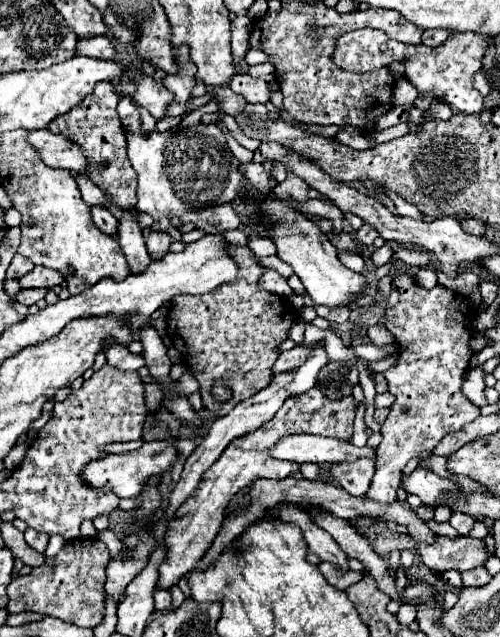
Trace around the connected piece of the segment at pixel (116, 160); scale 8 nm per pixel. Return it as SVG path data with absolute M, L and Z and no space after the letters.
M111 81L97 83L93 93L87 95L81 105L73 107L67 115L55 117L47 129L51 133L65 135L73 143L77 143L83 151L87 161L87 175L89 179L103 187L109 201L121 209L133 209L137 203L137 177L127 159L127 137L123 135L123 125L119 123L119 115L115 111L119 95L115 93L115 85Z

